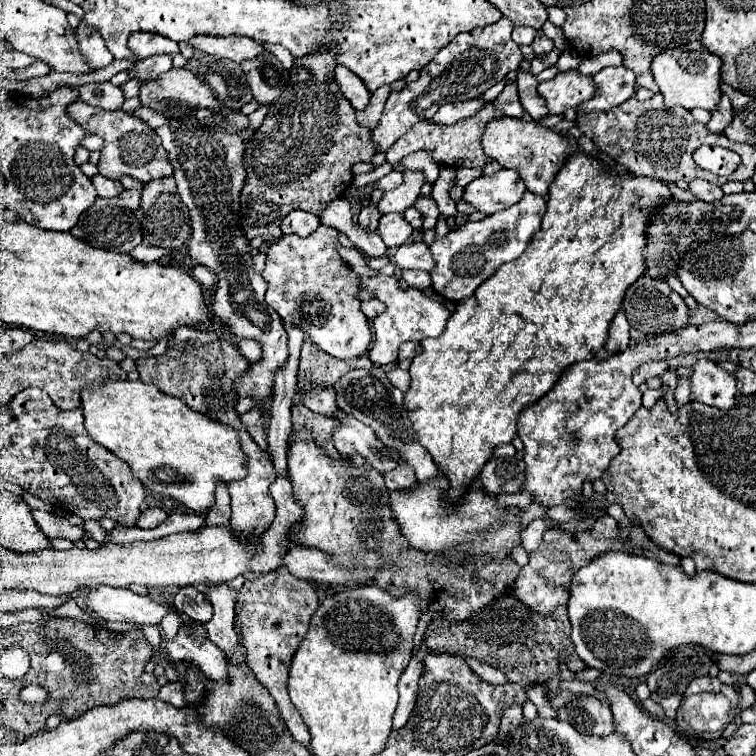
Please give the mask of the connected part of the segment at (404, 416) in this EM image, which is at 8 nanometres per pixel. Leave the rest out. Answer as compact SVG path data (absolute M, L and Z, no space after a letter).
M372 365L370 369L354 369L354 371L346 373L342 379L338 379L334 389L338 393L338 407L344 413L354 415L358 421L372 427L374 433L378 435L378 439L388 449L398 453L398 457L414 469L418 481L432 479L438 473L438 467L434 465L430 453L418 443L418 437L412 429L410 415L404 407L404 393L390 385L386 371L380 365Z

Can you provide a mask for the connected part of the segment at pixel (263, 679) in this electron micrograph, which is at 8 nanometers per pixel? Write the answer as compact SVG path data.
M278 567L266 575L246 581L238 589L238 601L242 603L242 609L236 611L242 621L238 631L244 637L244 647L248 651L246 659L250 663L254 675L260 679L260 683L276 699L276 705L278 705L282 719L286 721L286 727L290 729L292 737L298 743L302 743L304 747L310 747L308 727L304 725L298 709L292 705L292 701L288 697L286 681L288 681L288 669L290 669L292 655L308 631L310 617L318 609L318 595L306 579L294 577L286 567Z

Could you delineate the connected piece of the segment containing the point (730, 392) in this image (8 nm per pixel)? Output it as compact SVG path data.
M698 359L692 367L690 401L698 401L716 409L730 409L736 401L736 379L716 361Z

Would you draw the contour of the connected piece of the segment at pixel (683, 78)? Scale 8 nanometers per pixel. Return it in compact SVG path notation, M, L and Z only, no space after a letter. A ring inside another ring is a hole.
M692 41L692 43L686 43L682 47L658 53L654 57L654 63L652 63L652 73L654 73L656 85L660 87L660 91L664 95L664 105L668 109L680 105L686 109L702 107L702 109L714 113L718 109L720 95L722 95L722 91L720 91L720 67L722 67L720 57L710 53L700 41Z

